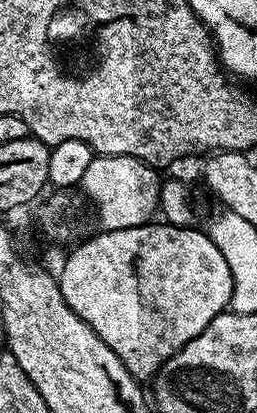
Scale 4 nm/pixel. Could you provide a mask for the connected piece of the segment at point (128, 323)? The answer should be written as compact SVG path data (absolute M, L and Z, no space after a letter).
M150 222L133 226L131 229L99 230L88 235L82 242L76 243L68 252L71 253L68 254L67 261L63 264L63 269L57 272L63 301L105 341L109 346L109 350L113 350L113 354L117 354L117 358L121 358L121 362L125 362L129 374L133 374L136 380L140 382L150 381L155 373L159 371L159 367L170 356L177 354L177 350L185 347L193 338L197 338L197 334L201 334L201 330L205 330L205 326L209 326L209 322L213 322L213 318L217 318L217 314L228 311L231 295L233 294L233 274L230 272L225 255L210 240L206 231L200 230L198 227L179 228L177 225L166 222L159 222L159 224Z

